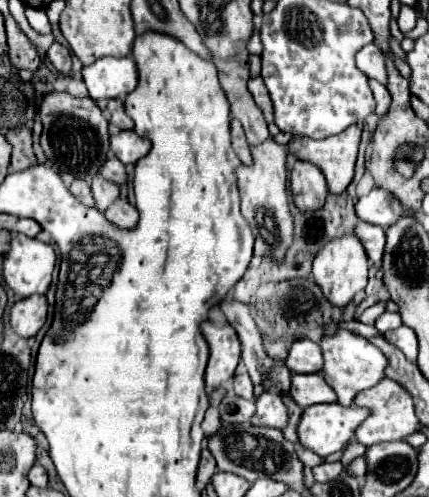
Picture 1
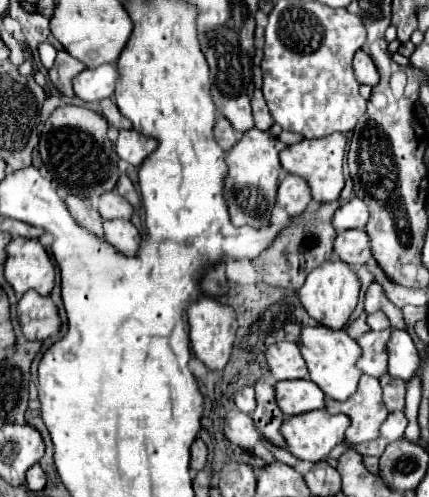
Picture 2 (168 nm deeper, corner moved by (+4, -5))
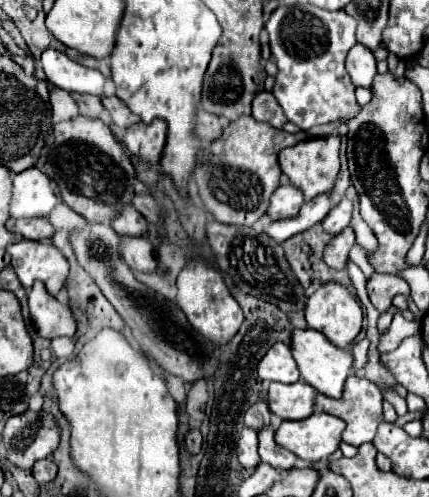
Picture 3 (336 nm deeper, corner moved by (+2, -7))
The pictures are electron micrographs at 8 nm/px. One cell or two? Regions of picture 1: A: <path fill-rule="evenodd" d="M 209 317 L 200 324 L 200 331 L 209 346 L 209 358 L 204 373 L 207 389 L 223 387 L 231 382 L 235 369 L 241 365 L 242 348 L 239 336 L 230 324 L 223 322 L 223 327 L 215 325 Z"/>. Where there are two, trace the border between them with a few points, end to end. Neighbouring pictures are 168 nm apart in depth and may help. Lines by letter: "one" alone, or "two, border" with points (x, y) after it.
A: one

